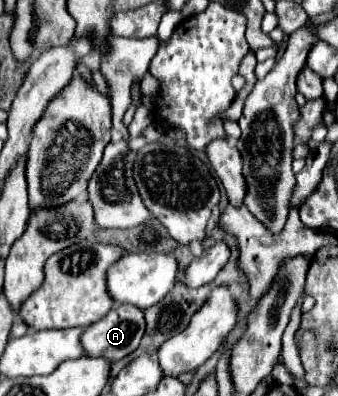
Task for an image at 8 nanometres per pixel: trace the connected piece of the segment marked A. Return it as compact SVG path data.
M113 305L111 311L81 333L85 355L119 361L139 347L145 331L143 311L131 305Z

